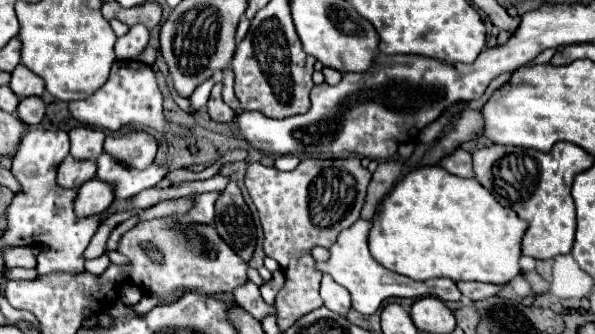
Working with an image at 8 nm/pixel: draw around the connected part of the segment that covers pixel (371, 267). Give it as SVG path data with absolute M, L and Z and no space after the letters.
M356 220L350 228L346 228L338 240L330 248L330 260L324 264L316 264L320 272L328 272L340 286L344 286L352 296L352 308L356 308L360 314L374 314L380 304L386 298L398 296L398 298L422 298L422 296L434 296L440 300L462 300L462 292L458 292L458 286L452 280L438 278L438 280L410 280L408 276L398 276L390 270L386 270L382 264L378 264L370 252L368 252L368 230L372 228L372 222L368 220Z

